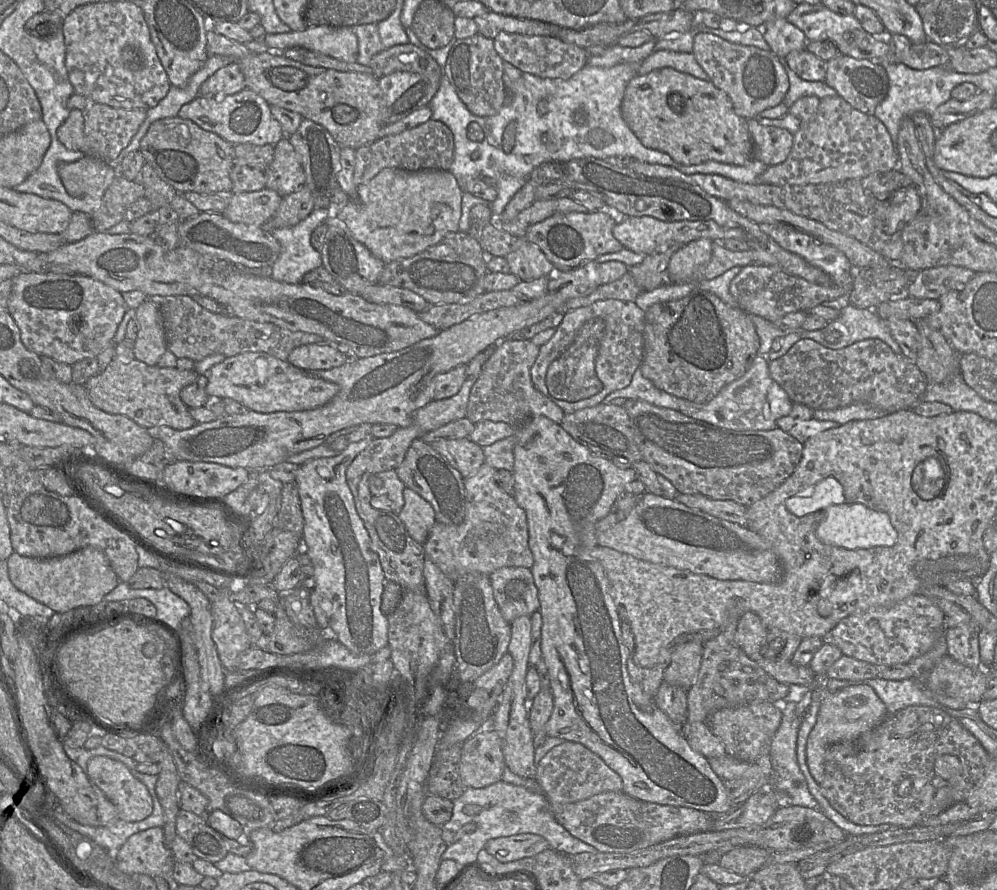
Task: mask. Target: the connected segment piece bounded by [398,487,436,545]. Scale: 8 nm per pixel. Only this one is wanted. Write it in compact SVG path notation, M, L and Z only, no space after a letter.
M408 487L404 488L403 496L404 506L398 514L399 518L409 535L424 545L436 522L434 509L429 502Z

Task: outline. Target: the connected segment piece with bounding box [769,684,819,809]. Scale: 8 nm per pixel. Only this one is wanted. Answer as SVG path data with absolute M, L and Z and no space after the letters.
M791 684L789 686L789 692L784 697L783 703L779 705L779 709L781 709L782 712L781 723L769 748L771 758L770 786L778 795L778 803L780 807L801 806L811 809L819 809L818 802L808 789L806 779L800 770L796 757L798 731L803 721L802 715L797 713L797 705L809 688L799 684Z

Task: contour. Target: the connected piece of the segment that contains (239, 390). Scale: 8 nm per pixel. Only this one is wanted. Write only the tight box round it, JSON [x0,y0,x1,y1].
[206,352,339,413]

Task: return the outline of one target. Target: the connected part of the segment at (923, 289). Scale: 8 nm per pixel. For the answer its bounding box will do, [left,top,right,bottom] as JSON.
[904,266,975,299]

